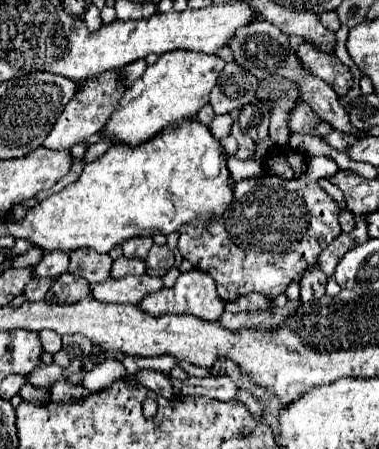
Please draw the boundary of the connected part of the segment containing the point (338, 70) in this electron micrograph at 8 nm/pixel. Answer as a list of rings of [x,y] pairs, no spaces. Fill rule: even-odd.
[[[301,43],[297,49],[297,55],[305,69],[309,69],[313,75],[321,77],[325,83],[329,83],[339,97],[345,97],[349,89],[355,83],[355,77],[347,65],[343,65],[335,53],[319,51],[311,47],[309,43]]]

